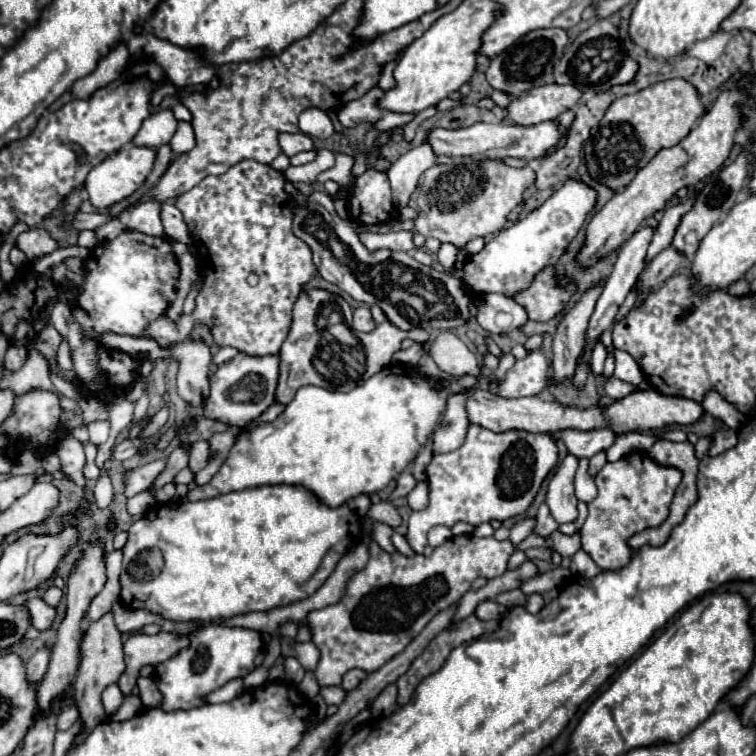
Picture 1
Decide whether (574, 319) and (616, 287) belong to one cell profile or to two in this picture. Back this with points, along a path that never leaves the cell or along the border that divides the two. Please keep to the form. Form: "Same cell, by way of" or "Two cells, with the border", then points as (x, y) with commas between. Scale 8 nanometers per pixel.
Two cells, with the border (587, 346), (586, 333), (588, 330), (588, 325), (591, 316), (593, 315), (596, 303), (598, 302), (599, 296), (603, 293), (606, 281)

